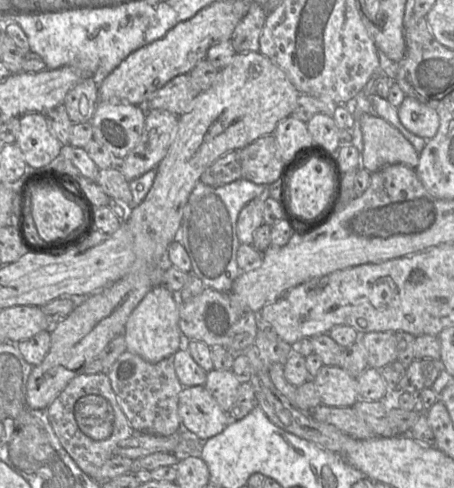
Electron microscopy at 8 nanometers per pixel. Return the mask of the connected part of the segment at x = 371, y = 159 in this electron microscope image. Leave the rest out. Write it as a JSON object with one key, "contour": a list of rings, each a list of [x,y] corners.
{"contour":[[[362,114],[360,126],[363,151],[360,165],[370,173],[391,164],[404,164],[415,169],[419,153],[398,129],[375,114]]]}

